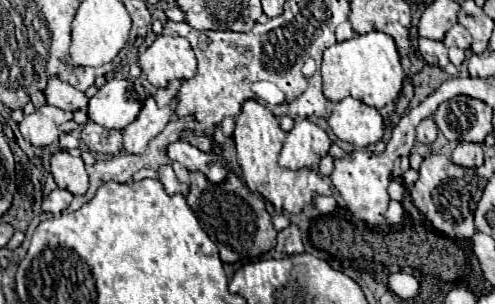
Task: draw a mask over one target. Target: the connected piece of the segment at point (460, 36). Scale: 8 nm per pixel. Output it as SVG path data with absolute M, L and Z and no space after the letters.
M454 24L454 26L446 32L446 36L444 36L442 42L444 42L446 48L458 46L458 48L462 48L462 50L468 50L470 44L472 44L472 38L470 38L470 34L468 34L468 30L466 30L464 26Z

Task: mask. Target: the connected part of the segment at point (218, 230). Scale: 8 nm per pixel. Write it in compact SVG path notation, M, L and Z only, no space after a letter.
M232 170L228 172L228 178L220 184L210 182L202 172L190 172L190 194L186 196L186 200L198 216L204 232L218 246L222 262L250 260L274 248L276 230L264 200L258 194L250 192L250 188Z

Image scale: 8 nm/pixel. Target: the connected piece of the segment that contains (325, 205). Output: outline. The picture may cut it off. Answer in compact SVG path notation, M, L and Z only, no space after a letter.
M314 196L314 206L320 210L320 214L332 214L336 210L336 198L334 196Z

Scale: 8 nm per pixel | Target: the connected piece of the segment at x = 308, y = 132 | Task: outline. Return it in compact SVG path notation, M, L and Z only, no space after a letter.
M298 120L294 128L286 134L280 164L284 168L316 168L320 158L330 148L328 134L310 120Z

